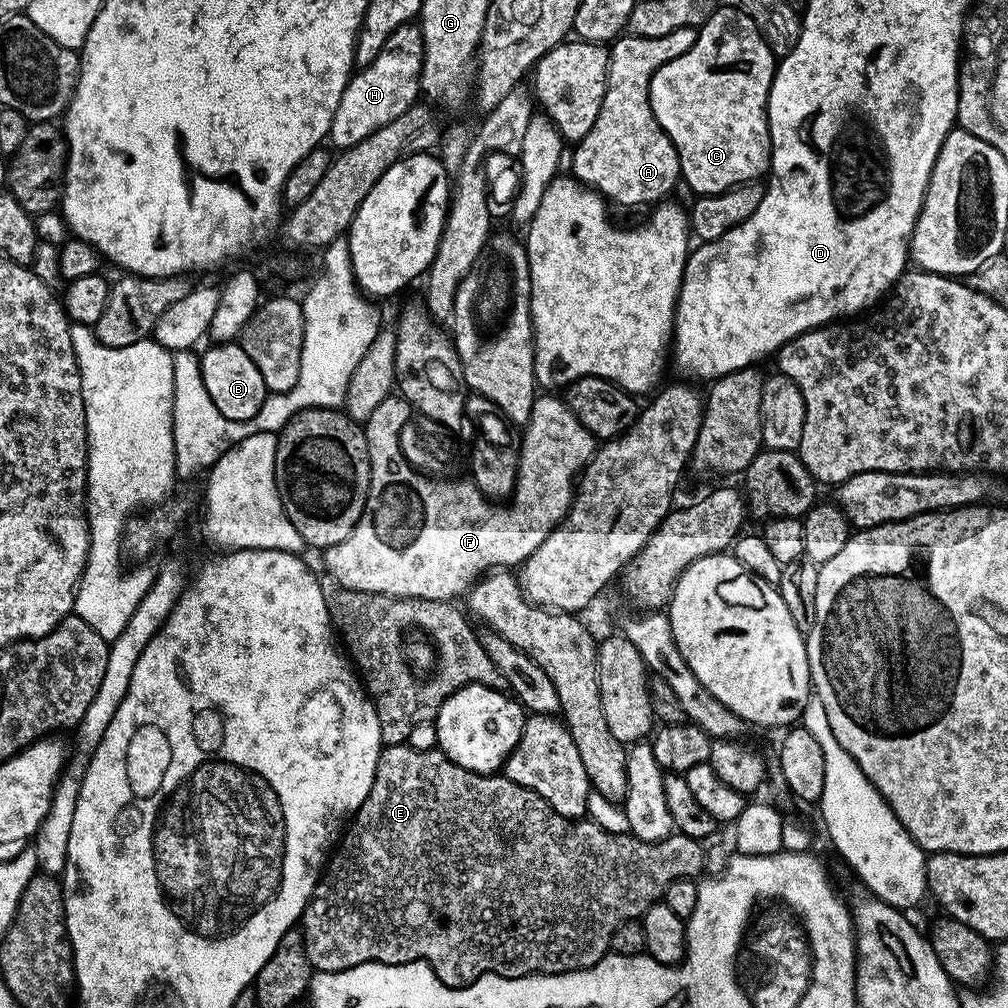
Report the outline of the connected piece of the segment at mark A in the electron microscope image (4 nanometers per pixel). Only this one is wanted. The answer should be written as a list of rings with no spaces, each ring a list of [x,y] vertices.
[[[683,28],[662,34],[662,38],[642,38],[624,34],[608,53],[608,85],[590,134],[575,145],[571,175],[596,189],[616,204],[655,205],[663,201],[681,183],[678,150],[656,120],[648,101],[650,82],[666,62],[686,54],[694,46],[697,29]]]

